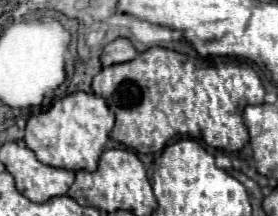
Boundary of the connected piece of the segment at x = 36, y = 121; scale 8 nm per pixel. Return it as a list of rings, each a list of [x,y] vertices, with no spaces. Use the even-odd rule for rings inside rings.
[[[74,92],[56,100],[46,112],[30,116],[26,122],[24,142],[38,160],[52,164],[54,168],[66,170],[88,170],[94,172],[100,160],[100,154],[108,142],[108,134],[114,126],[114,112],[108,108],[106,100],[96,94]]]

